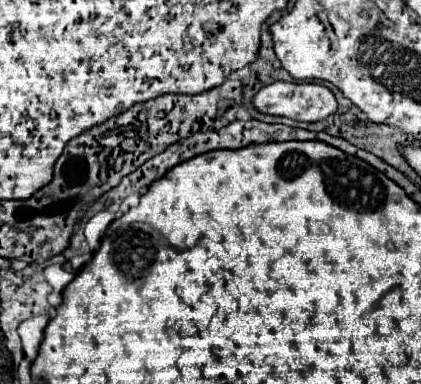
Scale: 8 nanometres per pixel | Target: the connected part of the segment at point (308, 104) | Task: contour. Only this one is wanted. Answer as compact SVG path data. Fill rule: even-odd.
M272 82L254 96L254 106L264 114L316 122L334 114L338 100L326 86L320 84Z

